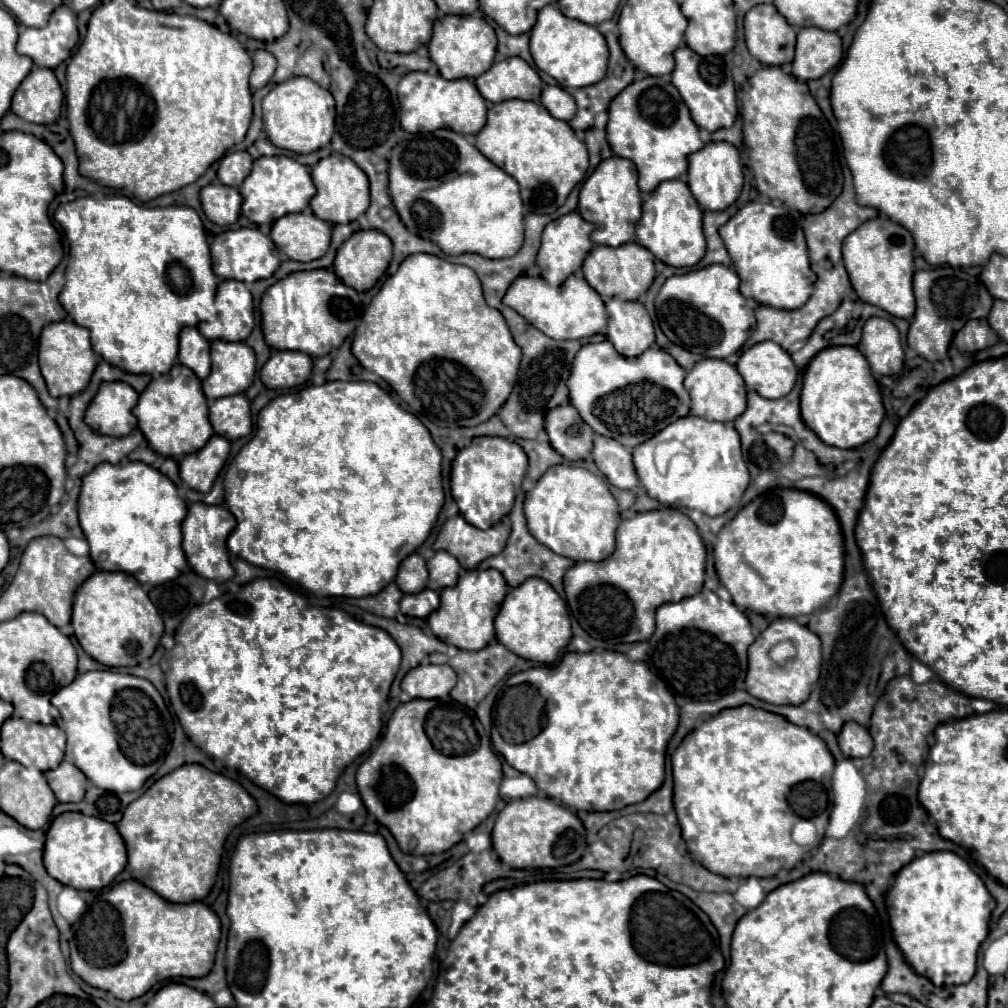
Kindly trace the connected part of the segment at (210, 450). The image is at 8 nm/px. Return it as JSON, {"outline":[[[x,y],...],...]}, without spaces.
{"outline":[[[212,435],[202,449],[186,455],[180,461],[182,481],[190,489],[208,493],[220,469],[224,467],[228,455],[230,455],[230,441],[224,437]]]}

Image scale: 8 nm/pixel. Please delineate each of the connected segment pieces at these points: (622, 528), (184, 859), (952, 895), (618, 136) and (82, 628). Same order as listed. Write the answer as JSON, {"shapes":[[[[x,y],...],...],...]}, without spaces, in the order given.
{"shapes":[[[[656,509],[618,525],[616,551],[608,559],[570,567],[564,577],[564,593],[572,615],[588,635],[606,643],[636,643],[652,637],[658,605],[700,593],[704,567],[706,545],[694,521],[678,509]]],[[[182,765],[166,777],[158,779],[152,787],[144,791],[144,795],[140,795],[124,809],[124,817],[118,823],[118,831],[126,841],[128,867],[136,881],[154,889],[166,901],[192,903],[202,901],[210,893],[220,867],[220,845],[224,843],[228,833],[256,813],[256,801],[246,793],[240,783],[210,773],[202,765]]],[[[934,851],[916,857],[896,875],[894,885],[886,893],[886,905],[890,909],[890,925],[896,943],[916,973],[922,973],[934,985],[962,985],[974,977],[978,949],[988,935],[994,899],[990,897],[984,881],[962,857],[950,851]]],[[[644,77],[618,93],[608,107],[606,141],[612,153],[630,159],[638,169],[640,191],[652,193],[662,181],[678,179],[688,169],[688,155],[702,149],[698,125],[690,117],[678,89],[662,77]]],[[[96,571],[76,593],[72,607],[72,627],[82,649],[102,665],[130,667],[146,661],[158,647],[164,633],[158,609],[128,573]]]]}

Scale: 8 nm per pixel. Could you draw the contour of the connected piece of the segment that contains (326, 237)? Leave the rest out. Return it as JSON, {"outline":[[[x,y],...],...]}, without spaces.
{"outline":[[[310,213],[284,215],[270,233],[278,249],[294,261],[320,259],[330,247],[330,235],[332,225]]]}

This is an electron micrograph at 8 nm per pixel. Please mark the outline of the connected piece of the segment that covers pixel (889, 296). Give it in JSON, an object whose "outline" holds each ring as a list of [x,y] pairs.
{"outline":[[[878,215],[876,219],[862,223],[854,233],[846,237],[842,253],[850,283],[864,303],[876,305],[900,319],[914,317],[914,239],[906,227],[894,223],[886,215]]]}

